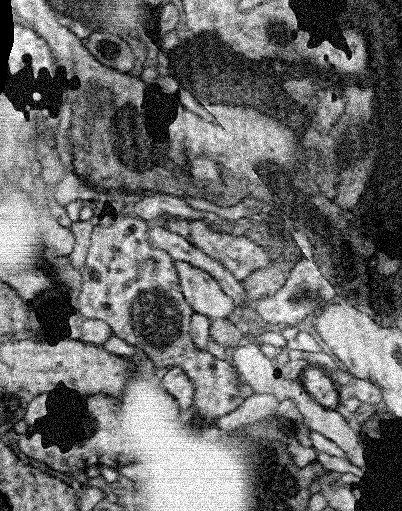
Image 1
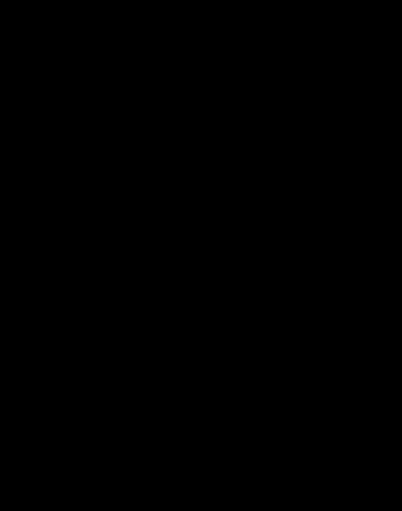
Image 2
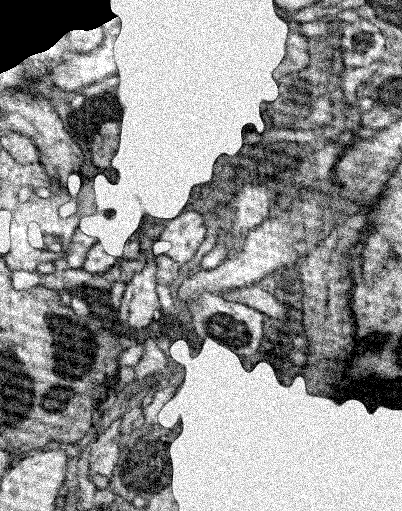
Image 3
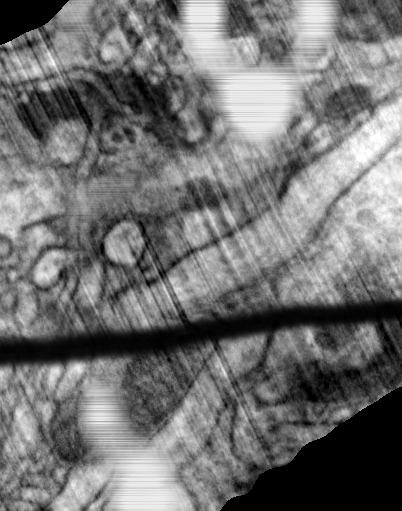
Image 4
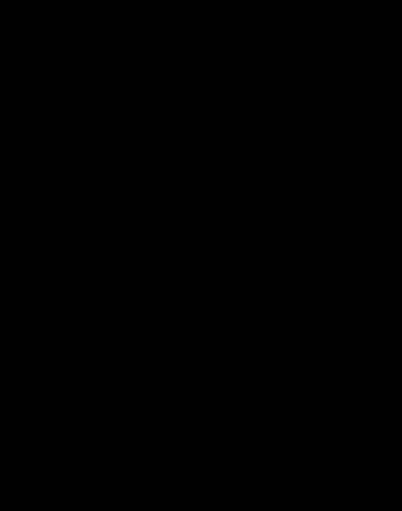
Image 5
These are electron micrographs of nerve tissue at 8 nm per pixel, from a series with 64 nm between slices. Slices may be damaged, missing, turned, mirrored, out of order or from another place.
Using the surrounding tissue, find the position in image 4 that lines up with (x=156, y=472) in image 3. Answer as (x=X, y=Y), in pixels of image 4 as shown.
(x=77, y=435)

